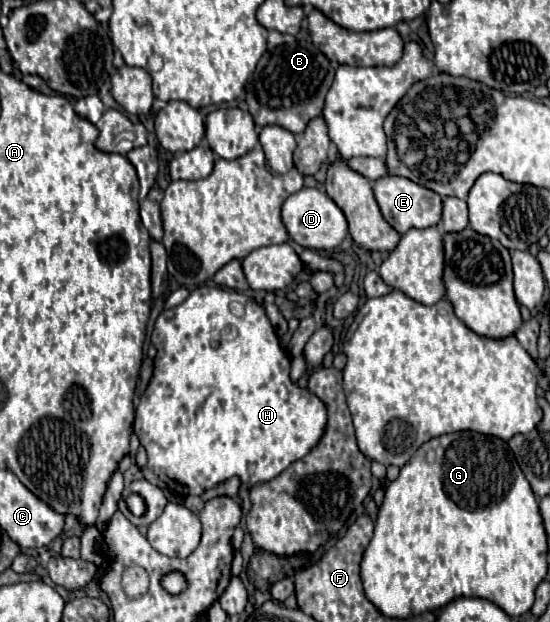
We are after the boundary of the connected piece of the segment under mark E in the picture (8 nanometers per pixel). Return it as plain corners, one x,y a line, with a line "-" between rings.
386,174
384,178
378,178
374,182
374,196
382,210
382,216
398,234
404,234
410,228
436,226
442,218
442,198
436,192
432,192
424,186
418,186
416,182
412,182
408,178
390,176
390,174

